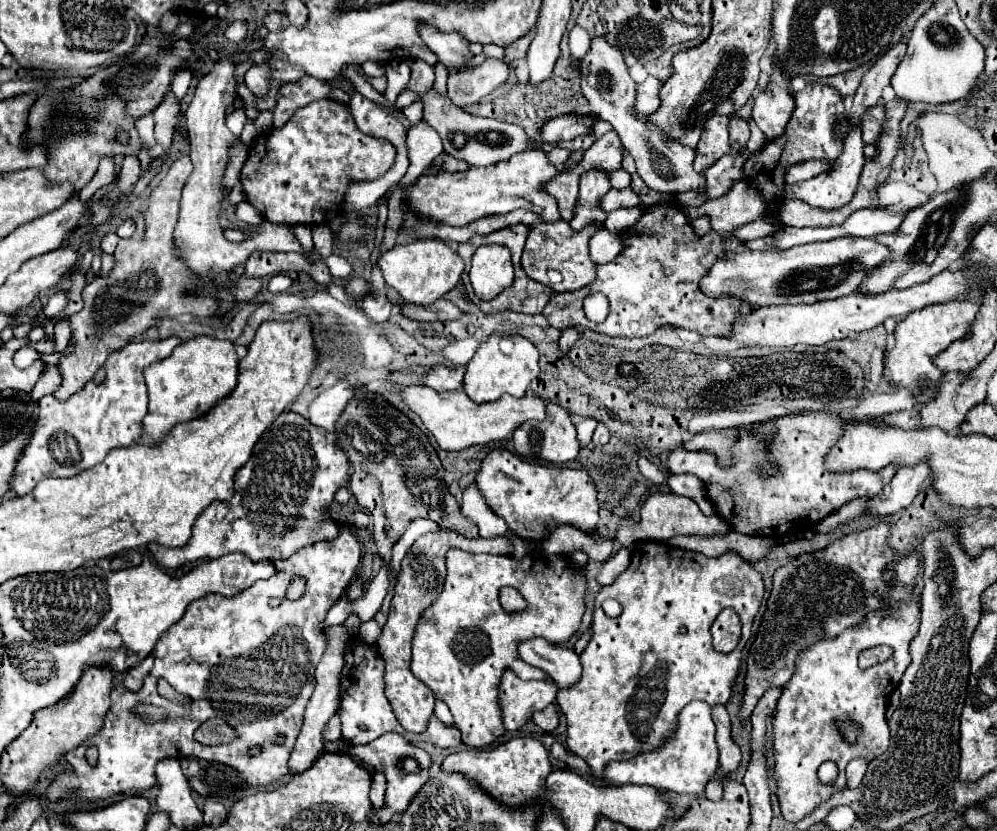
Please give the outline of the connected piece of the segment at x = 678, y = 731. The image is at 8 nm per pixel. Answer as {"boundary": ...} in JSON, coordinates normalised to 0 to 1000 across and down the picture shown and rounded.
{"boundary":[[[694,844],[688,848],[678,868],[678,875],[672,880],[670,889],[658,904],[648,904],[644,909],[638,909],[630,916],[614,916],[606,923],[606,940],[614,945],[624,945],[624,942],[644,942],[644,945],[654,945],[658,949],[668,949],[676,954],[690,954],[690,957],[706,957],[706,945],[712,940],[712,935],[720,925],[720,899],[716,892],[716,870],[712,863],[712,848],[704,844]]]}

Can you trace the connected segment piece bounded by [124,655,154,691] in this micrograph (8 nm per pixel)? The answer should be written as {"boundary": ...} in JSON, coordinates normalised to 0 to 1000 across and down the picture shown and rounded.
{"boundary":[[[150,788],[148,793],[144,793],[138,803],[128,805],[126,817],[124,817],[124,827],[126,827],[126,829],[132,829],[132,832],[140,832],[140,829],[142,829],[142,819],[144,819],[144,815],[150,810],[152,800],[154,800],[154,788]]]}

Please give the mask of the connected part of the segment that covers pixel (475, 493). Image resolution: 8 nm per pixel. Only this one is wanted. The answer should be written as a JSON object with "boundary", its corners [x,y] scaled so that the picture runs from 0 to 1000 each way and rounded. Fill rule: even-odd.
{"boundary":[[[477,581],[469,584],[463,591],[463,600],[461,600],[461,615],[465,622],[473,625],[479,637],[481,637],[481,646],[497,646],[497,644],[506,644],[510,649],[514,649],[514,656],[518,661],[518,670],[522,673],[528,665],[528,653],[514,644],[510,639],[510,632],[506,629],[506,625],[502,625],[502,620],[497,620],[489,605],[485,605],[485,598],[481,596],[481,588],[477,586]]]}

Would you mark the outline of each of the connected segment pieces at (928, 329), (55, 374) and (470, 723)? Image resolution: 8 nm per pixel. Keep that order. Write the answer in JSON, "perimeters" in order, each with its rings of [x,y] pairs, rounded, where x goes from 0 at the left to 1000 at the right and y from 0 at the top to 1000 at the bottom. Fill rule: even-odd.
{"perimeters":[[[[951,362],[945,367],[931,367],[931,369],[919,372],[909,384],[905,384],[897,398],[899,415],[893,425],[889,425],[889,432],[887,432],[887,444],[895,463],[909,466],[919,475],[921,485],[925,487],[931,485],[939,475],[937,466],[945,454],[941,442],[935,437],[935,430],[947,422],[959,408],[965,408],[973,398],[981,372],[983,372],[983,365],[979,362]]],[[[46,439],[38,461],[34,463],[30,478],[34,483],[38,483],[44,475],[52,475],[56,471],[56,466],[60,466],[60,442],[58,439]]],[[[453,661],[449,663],[447,668],[447,697],[445,697],[445,706],[443,706],[443,714],[441,718],[437,721],[437,726],[433,726],[433,730],[429,730],[429,735],[425,735],[425,740],[421,742],[421,750],[417,755],[417,764],[413,769],[413,810],[423,819],[427,822],[435,839],[445,844],[451,856],[453,856],[453,863],[455,863],[455,872],[463,880],[463,892],[471,899],[487,899],[491,894],[495,894],[497,889],[502,889],[506,884],[506,875],[502,875],[502,853],[499,853],[499,822],[502,822],[502,810],[508,805],[508,803],[514,803],[516,810],[526,817],[526,819],[538,819],[538,817],[550,817],[550,812],[534,800],[528,800],[522,788],[520,788],[520,776],[522,771],[526,769],[534,769],[534,767],[544,767],[544,769],[550,769],[550,774],[554,776],[562,776],[562,774],[568,774],[582,755],[582,747],[584,747],[584,740],[586,740],[586,733],[588,733],[588,726],[586,726],[586,718],[588,718],[588,690],[586,687],[580,687],[578,680],[574,680],[572,670],[570,668],[544,668],[540,675],[544,675],[542,680],[530,680],[530,685],[524,685],[526,677],[520,675],[518,670],[514,668],[475,668],[475,665],[467,665],[467,663],[461,663],[461,661]],[[506,704],[512,704],[516,709],[520,709],[524,714],[524,718],[528,721],[530,730],[526,735],[518,735],[518,738],[510,738],[504,733],[502,728],[502,721],[499,721],[499,711],[502,706]]]]}

